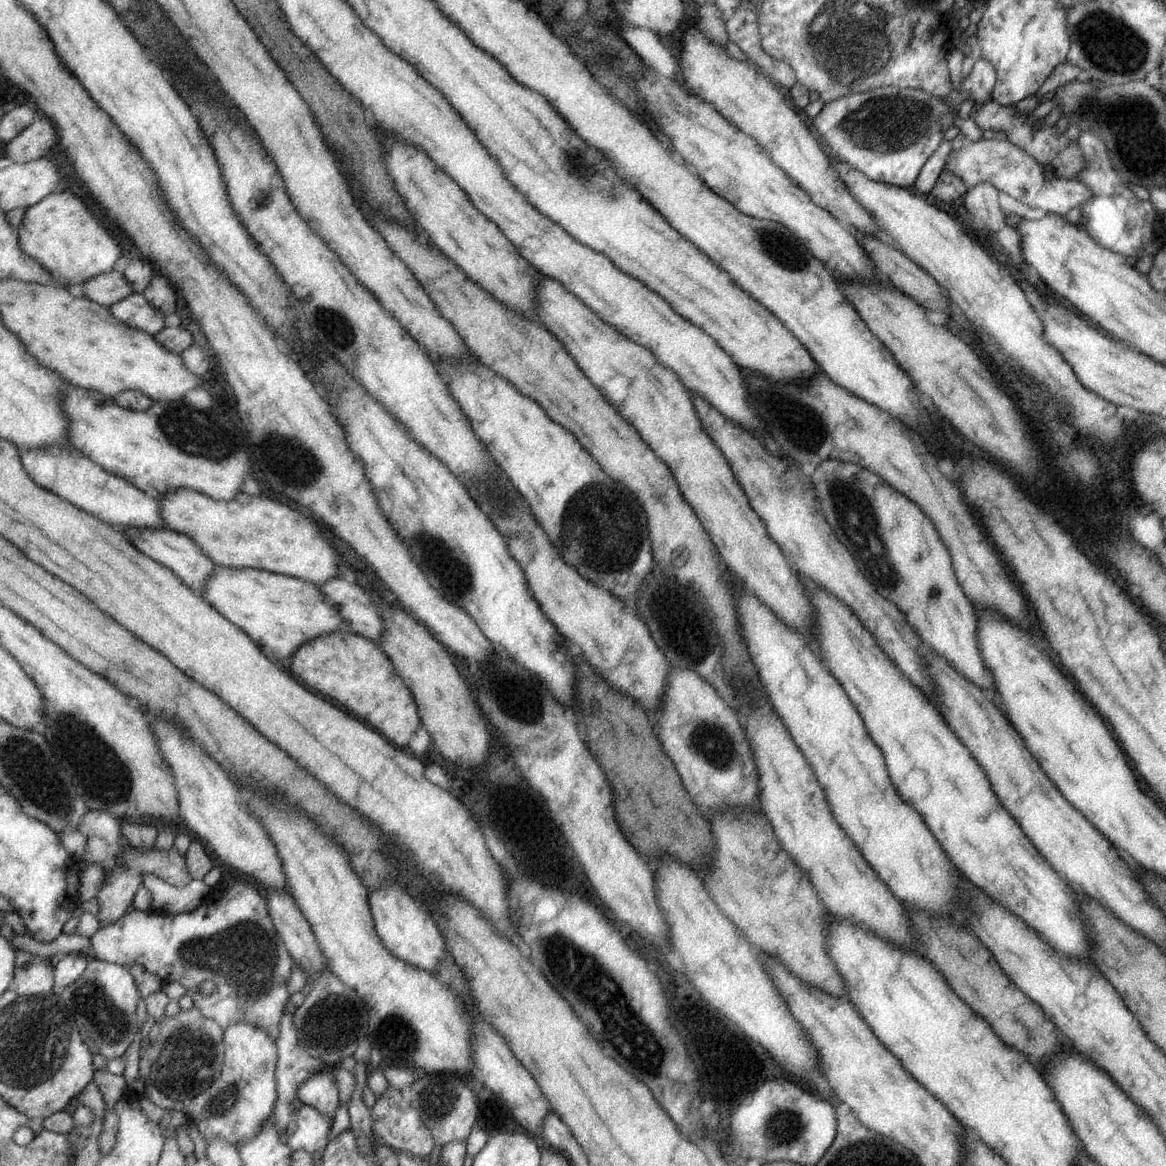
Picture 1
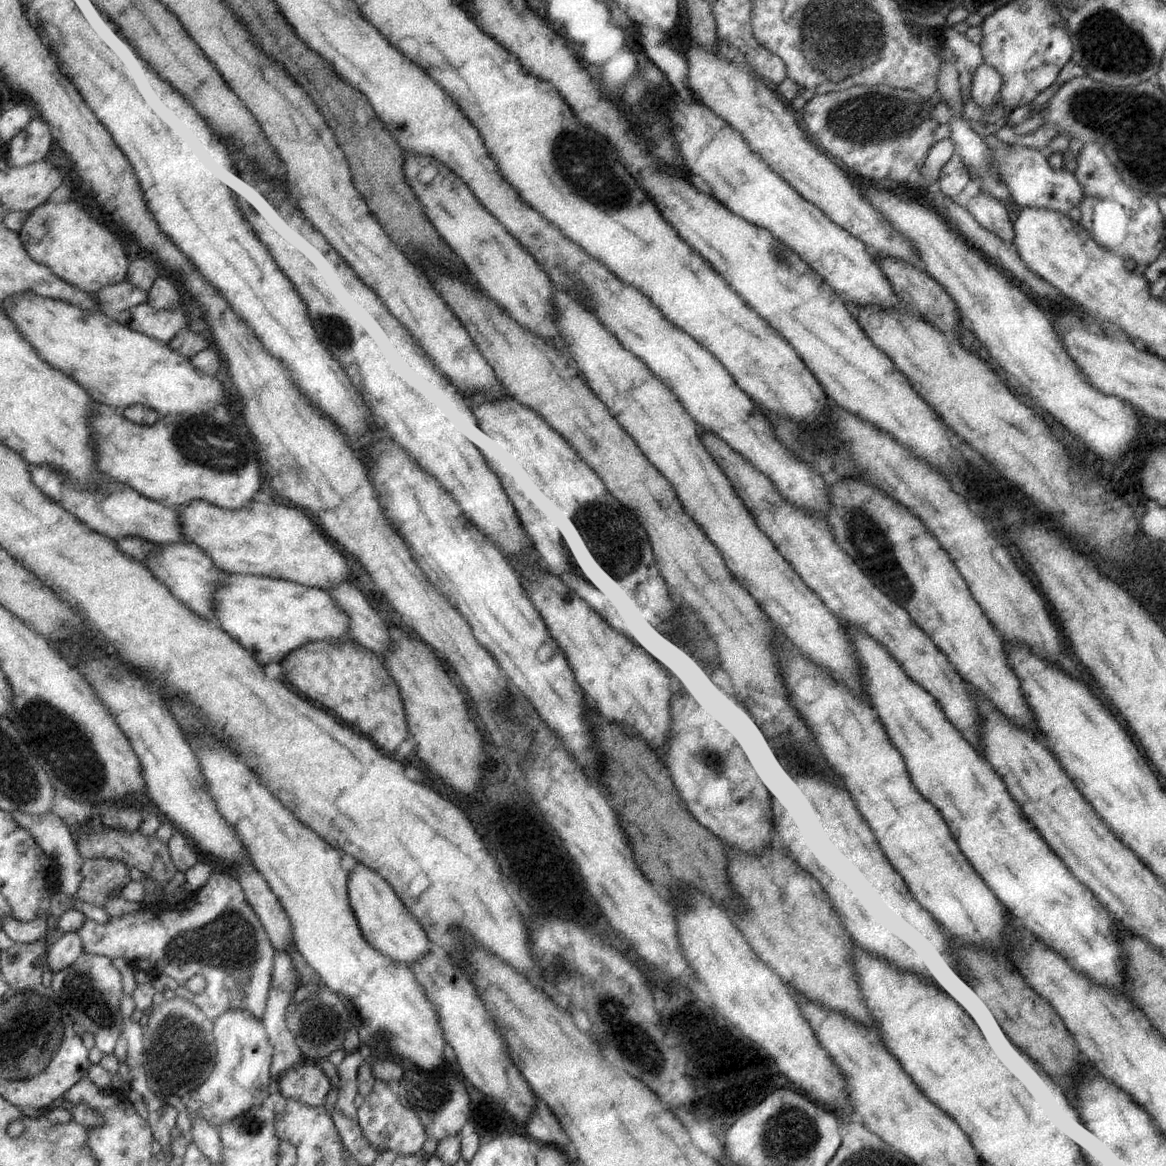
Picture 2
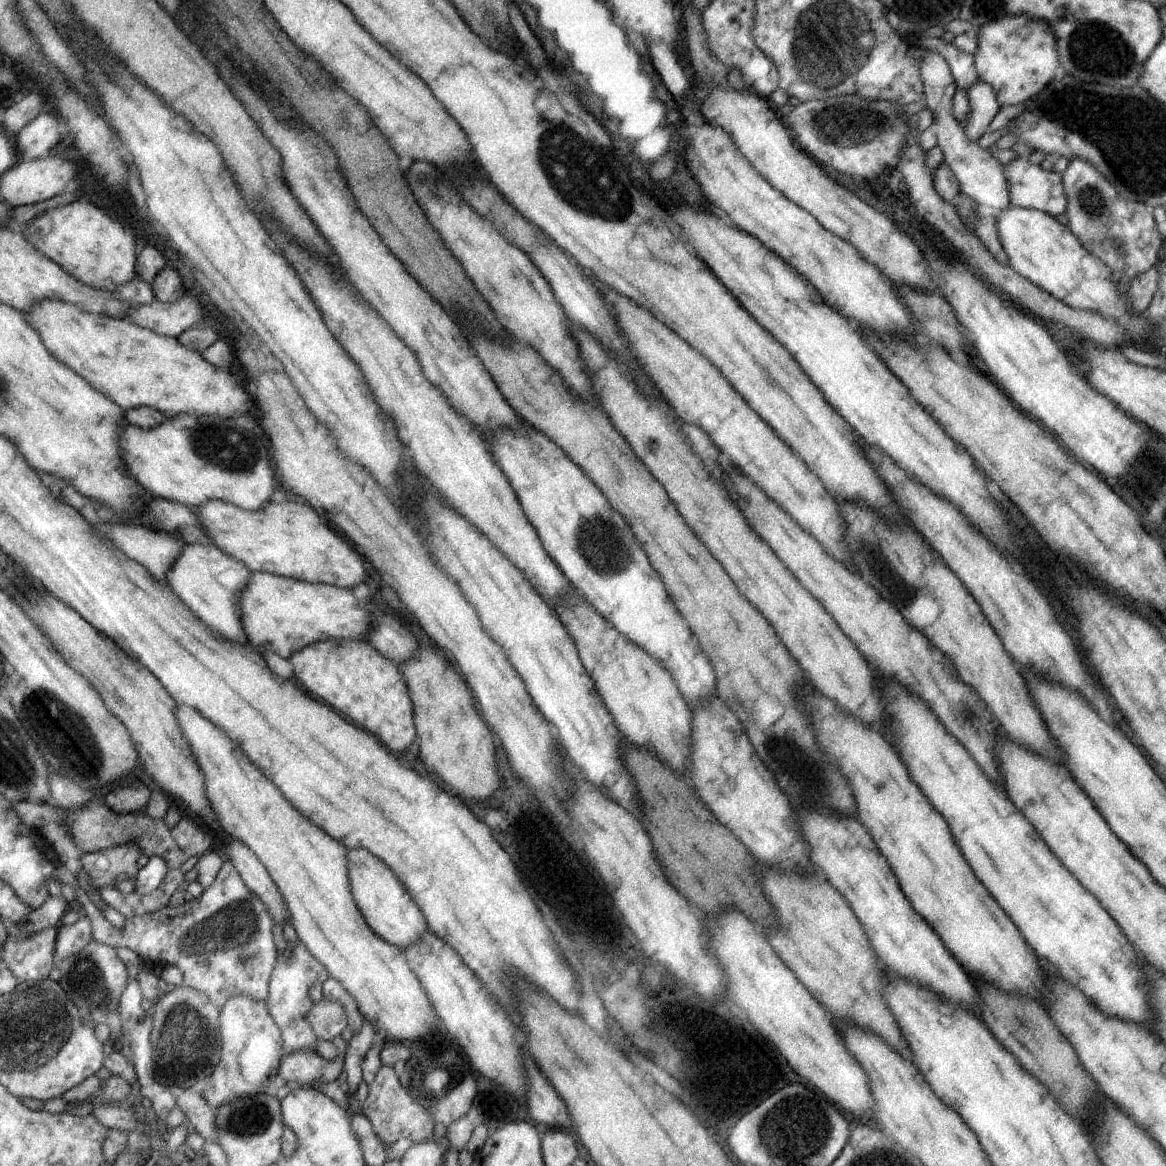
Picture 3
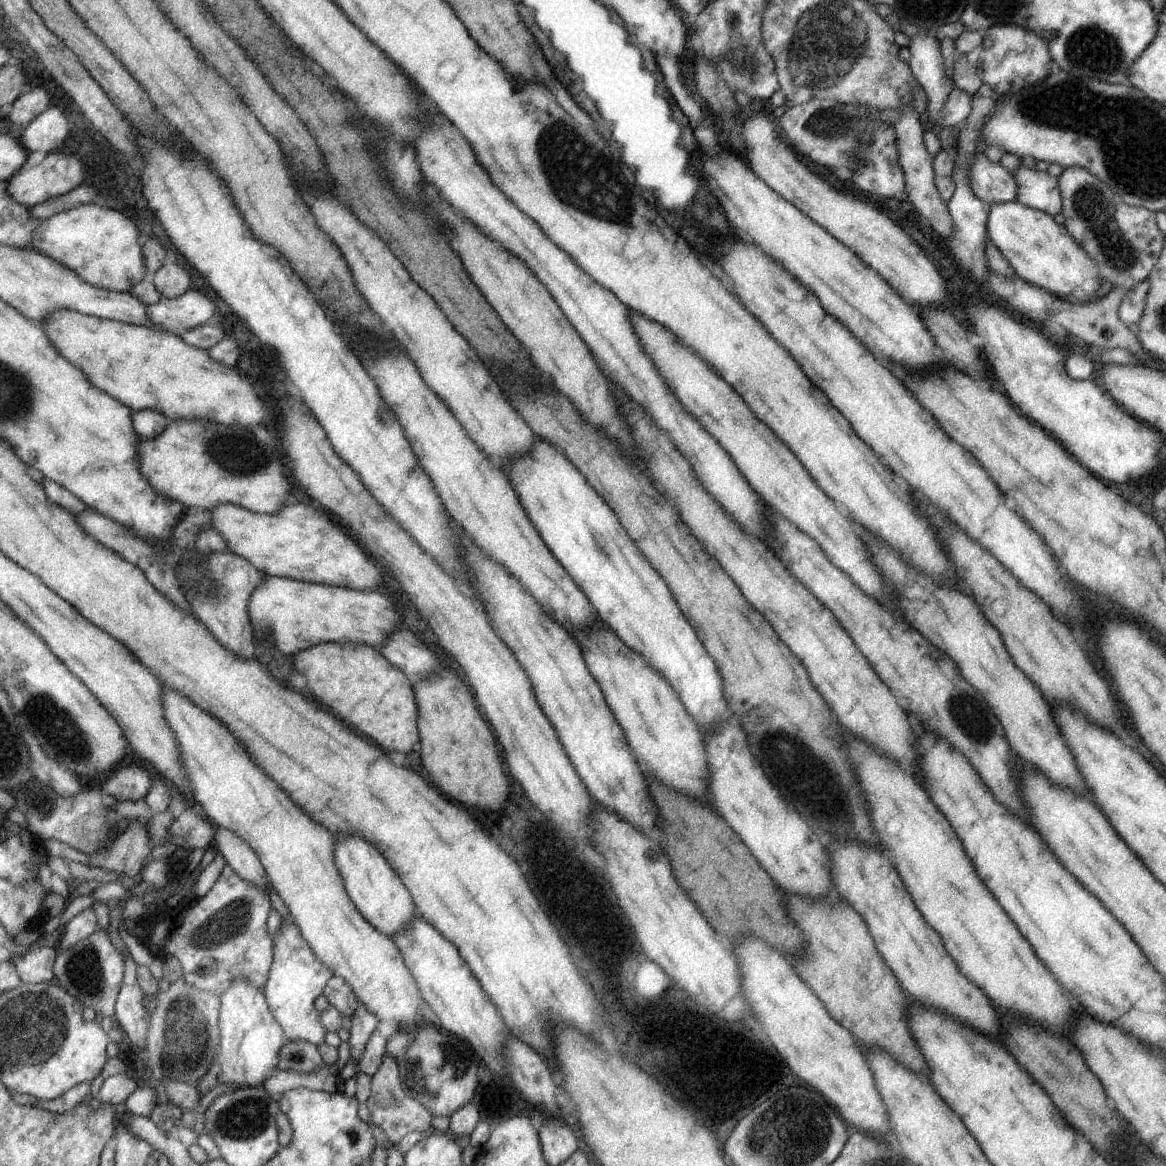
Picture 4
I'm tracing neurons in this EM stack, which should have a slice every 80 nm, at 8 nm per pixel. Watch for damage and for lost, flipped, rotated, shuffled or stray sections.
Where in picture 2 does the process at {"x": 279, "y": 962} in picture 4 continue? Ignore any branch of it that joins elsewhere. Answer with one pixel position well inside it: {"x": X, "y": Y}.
{"x": 287, "y": 1055}

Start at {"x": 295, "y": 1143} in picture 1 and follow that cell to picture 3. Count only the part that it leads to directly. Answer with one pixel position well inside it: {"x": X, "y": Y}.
{"x": 326, "y": 1149}

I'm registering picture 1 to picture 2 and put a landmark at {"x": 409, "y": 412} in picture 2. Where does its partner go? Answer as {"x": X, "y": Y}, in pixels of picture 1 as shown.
{"x": 412, "y": 408}

